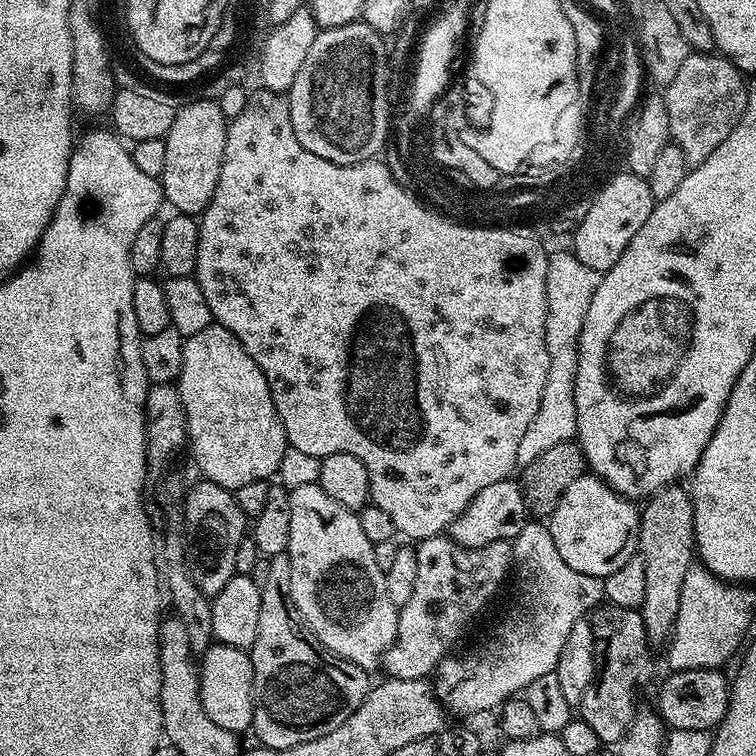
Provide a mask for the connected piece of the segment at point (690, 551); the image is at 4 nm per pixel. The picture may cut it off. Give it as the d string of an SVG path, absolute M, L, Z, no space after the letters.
M684 486L663 488L660 492L647 497L646 503L640 508L640 547L638 552L646 562L646 598L642 598L642 606L638 611L642 614L642 622L646 626L648 639L656 646L663 645L672 635L674 622L678 618L678 602L682 602L682 581L694 566L694 557L696 556L692 497L687 487L680 487Z

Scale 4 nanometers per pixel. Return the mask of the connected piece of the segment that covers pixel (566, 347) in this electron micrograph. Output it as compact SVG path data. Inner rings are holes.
M570 250L552 252L546 266L546 350L550 350L550 371L546 373L546 390L542 390L542 402L538 402L538 414L534 422L526 426L526 435L518 445L517 465L534 462L534 458L554 450L562 442L576 435L576 407L574 406L574 382L578 370L578 342L582 334L582 322L586 322L586 310L590 310L590 298L598 290L601 273L590 270Z

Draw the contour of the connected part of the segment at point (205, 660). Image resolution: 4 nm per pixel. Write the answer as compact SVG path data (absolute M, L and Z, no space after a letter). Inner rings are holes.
M213 642L199 657L198 667L202 710L206 710L206 718L210 718L210 722L218 722L222 730L247 733L251 729L254 714L254 670L251 655L243 648Z

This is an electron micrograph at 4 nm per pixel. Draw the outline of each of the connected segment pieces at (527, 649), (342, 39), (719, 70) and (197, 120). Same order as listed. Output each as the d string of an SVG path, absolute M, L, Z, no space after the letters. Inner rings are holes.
M528 521L512 545L513 559L519 564L516 572L519 603L501 620L480 648L472 648L461 656L449 654L436 667L434 691L449 713L476 716L491 708L492 711L499 709L507 700L523 693L534 678L554 672L574 622L603 603L603 579L571 569L556 549L547 523Z
M353 22L325 28L317 31L314 46L310 46L310 54L306 54L306 62L302 62L302 70L298 70L298 78L294 78L294 86L287 92L288 105L290 106L290 122L294 126L294 134L310 154L318 154L318 158L326 158L335 164L363 164L366 160L379 157L388 138L390 99L388 84L388 52L384 49L385 37L374 31L370 25L363 22Z
M692 52L682 62L678 74L663 85L666 115L670 117L670 140L686 154L686 162L695 166L706 162L722 142L726 142L730 130L738 126L748 105L748 85L745 73L728 61L723 54Z
M189 99L176 110L174 126L164 135L166 170L159 182L165 201L173 204L177 213L199 217L218 186L218 170L222 170L222 154L226 150L229 121L215 100Z

